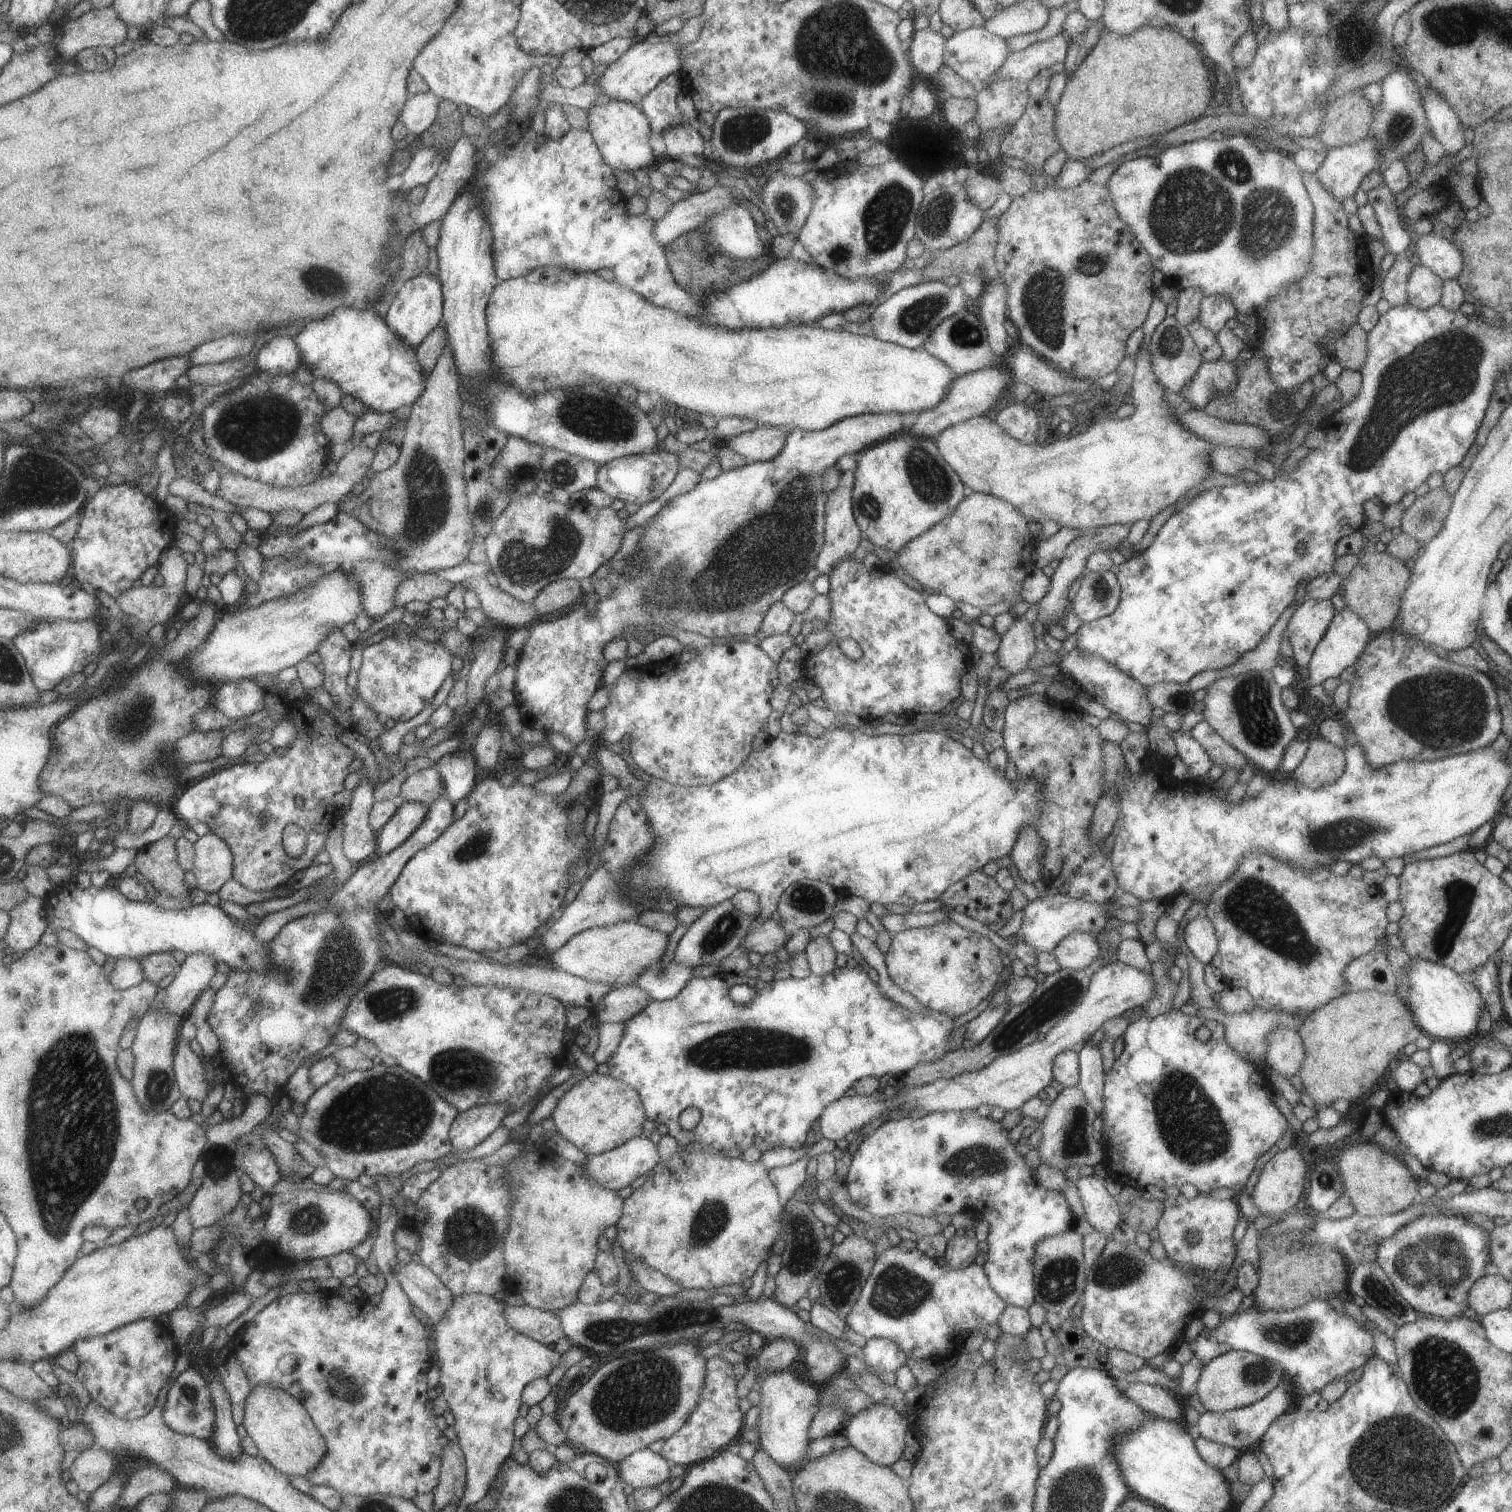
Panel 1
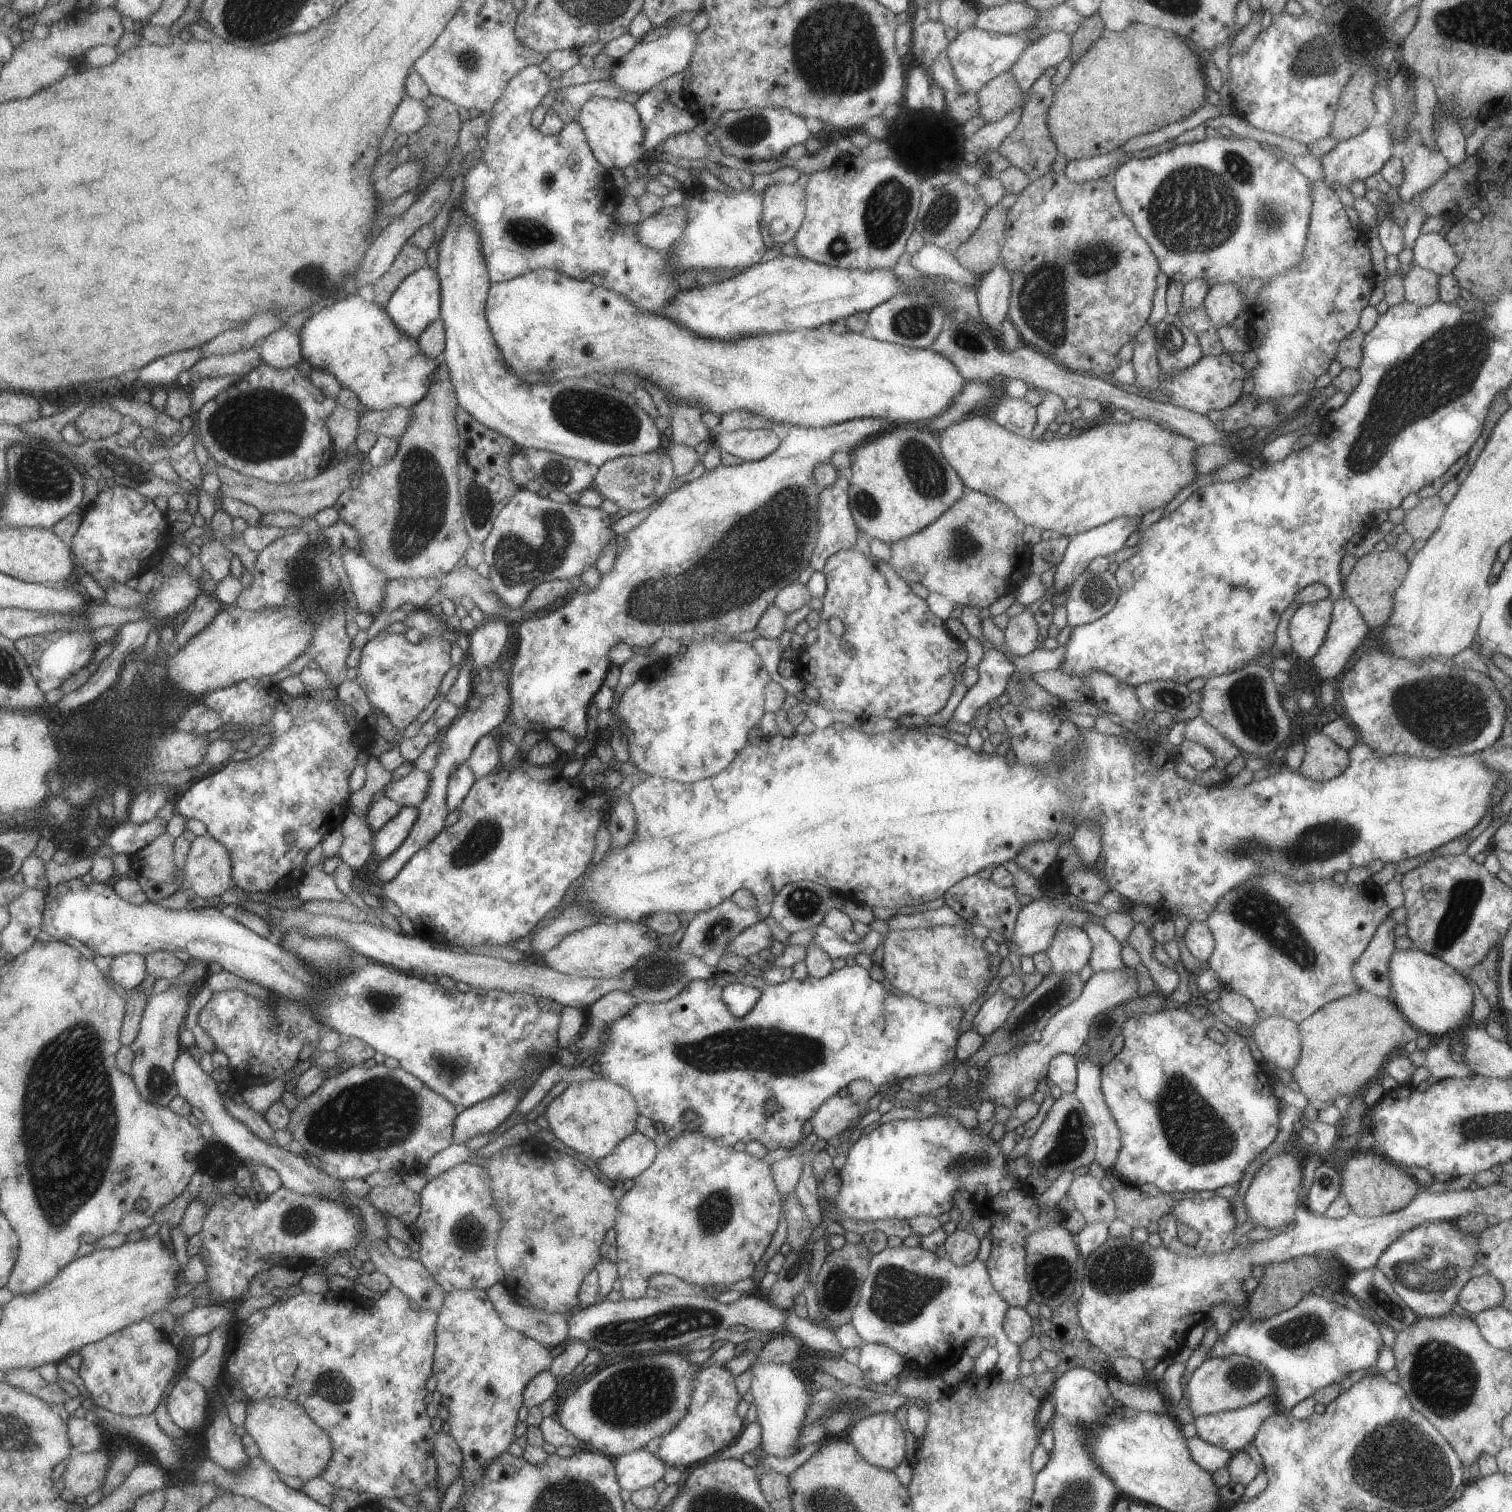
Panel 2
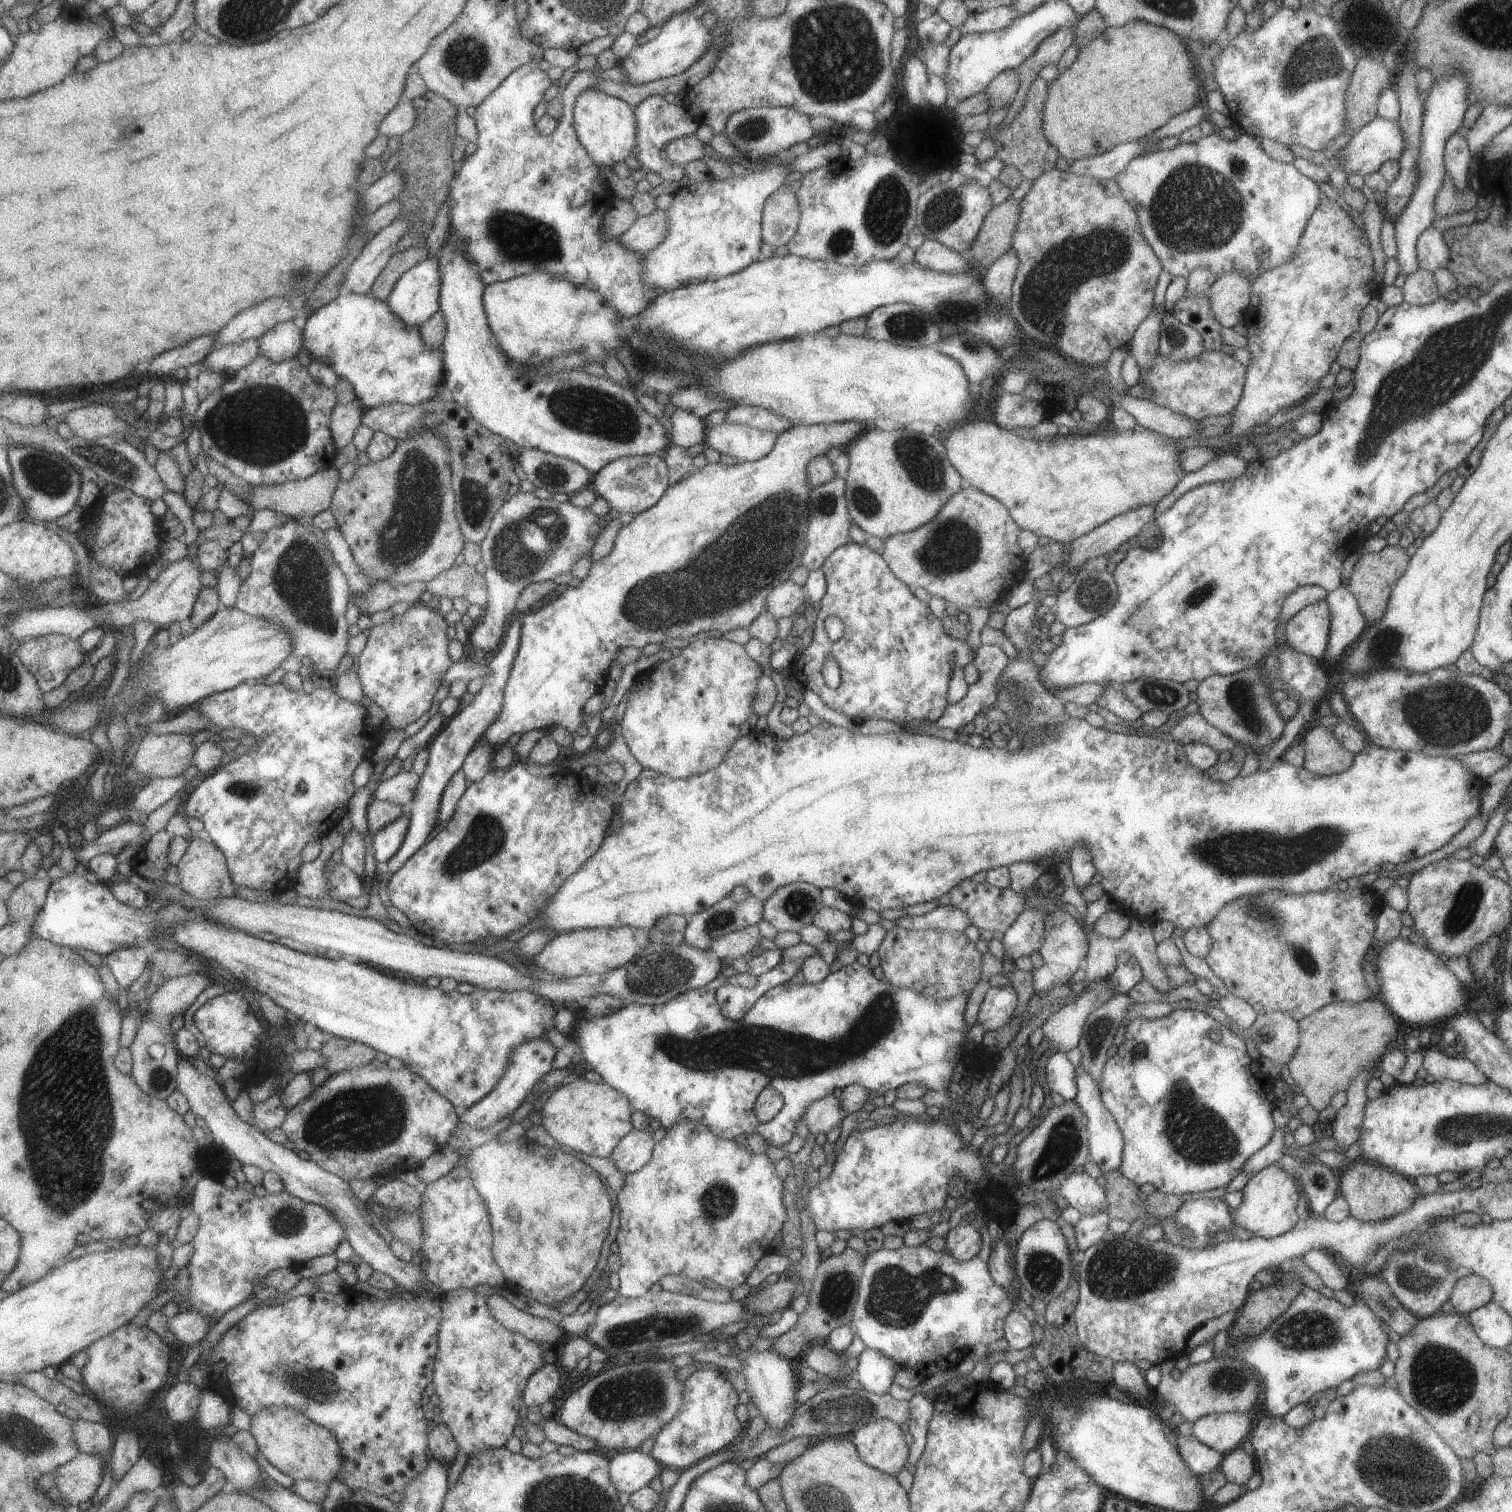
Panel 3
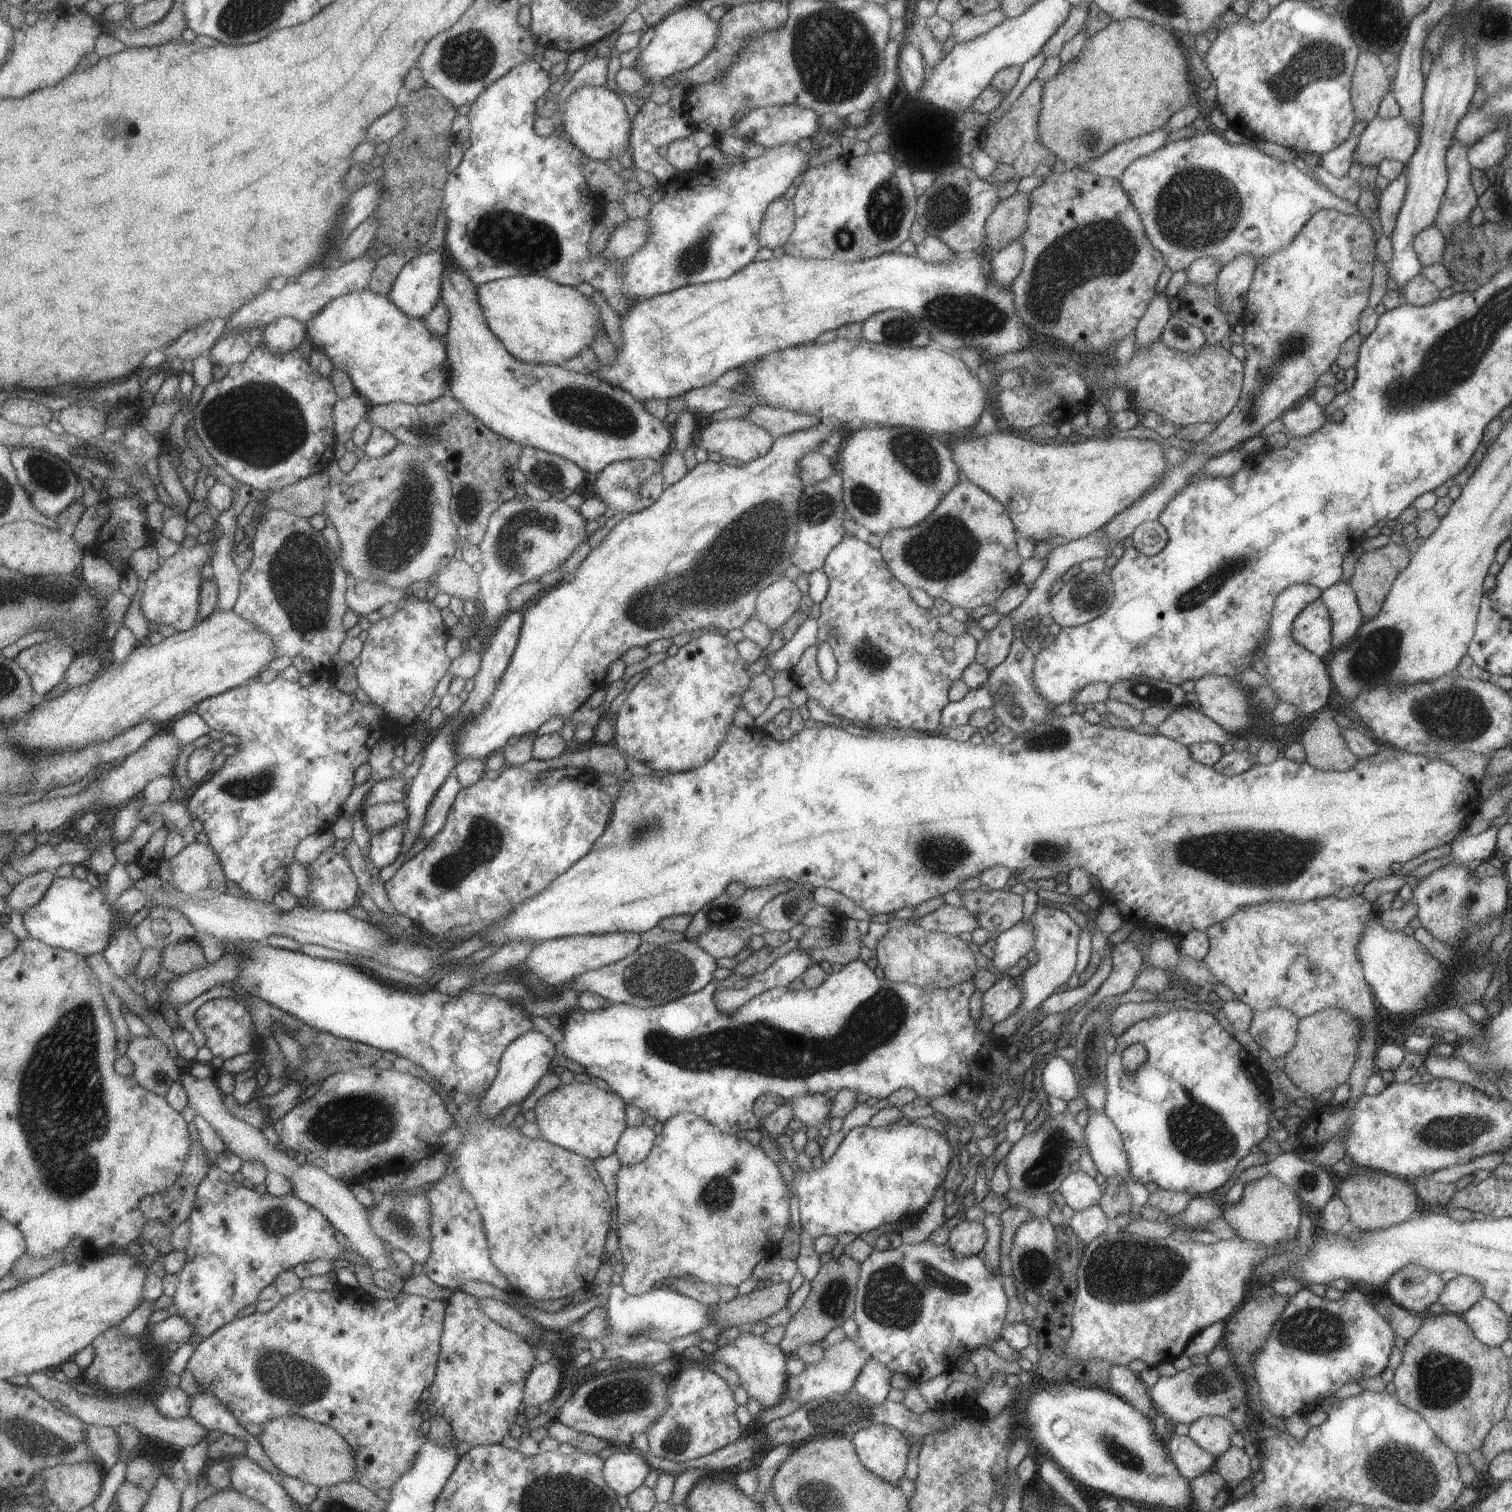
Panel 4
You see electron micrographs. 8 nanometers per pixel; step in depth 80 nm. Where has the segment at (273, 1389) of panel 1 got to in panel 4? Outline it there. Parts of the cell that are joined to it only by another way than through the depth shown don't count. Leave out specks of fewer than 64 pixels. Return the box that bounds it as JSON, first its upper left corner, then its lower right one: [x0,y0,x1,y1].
[257,1415,357,1489]

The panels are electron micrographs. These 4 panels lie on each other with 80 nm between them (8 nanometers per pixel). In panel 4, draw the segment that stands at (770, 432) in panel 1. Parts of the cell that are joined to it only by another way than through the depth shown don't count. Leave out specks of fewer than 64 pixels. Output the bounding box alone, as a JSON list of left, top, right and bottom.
[696,418,773,463]

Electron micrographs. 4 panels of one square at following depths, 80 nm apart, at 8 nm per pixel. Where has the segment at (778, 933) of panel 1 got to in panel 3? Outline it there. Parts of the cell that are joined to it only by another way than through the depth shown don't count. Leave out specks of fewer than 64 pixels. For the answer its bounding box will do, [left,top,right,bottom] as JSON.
[710,925,762,961]

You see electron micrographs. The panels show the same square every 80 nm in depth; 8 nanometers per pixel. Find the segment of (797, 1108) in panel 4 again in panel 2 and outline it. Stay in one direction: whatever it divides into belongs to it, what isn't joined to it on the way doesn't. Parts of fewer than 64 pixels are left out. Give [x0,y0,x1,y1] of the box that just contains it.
[810,1095,865,1139]

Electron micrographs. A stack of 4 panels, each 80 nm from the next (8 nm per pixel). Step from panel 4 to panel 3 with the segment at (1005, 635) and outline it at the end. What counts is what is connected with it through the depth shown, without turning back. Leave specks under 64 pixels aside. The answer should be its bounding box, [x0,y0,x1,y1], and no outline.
[928,645,1010,731]

